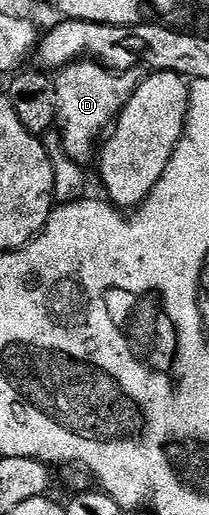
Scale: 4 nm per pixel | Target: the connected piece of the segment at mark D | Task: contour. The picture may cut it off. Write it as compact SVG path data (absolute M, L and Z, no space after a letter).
M91 60L72 62L55 75L58 92L58 133L60 143L66 148L70 157L81 164L95 159L98 143L111 131L122 108L130 100L137 88L144 83L146 71L143 66L133 70L114 71Z

